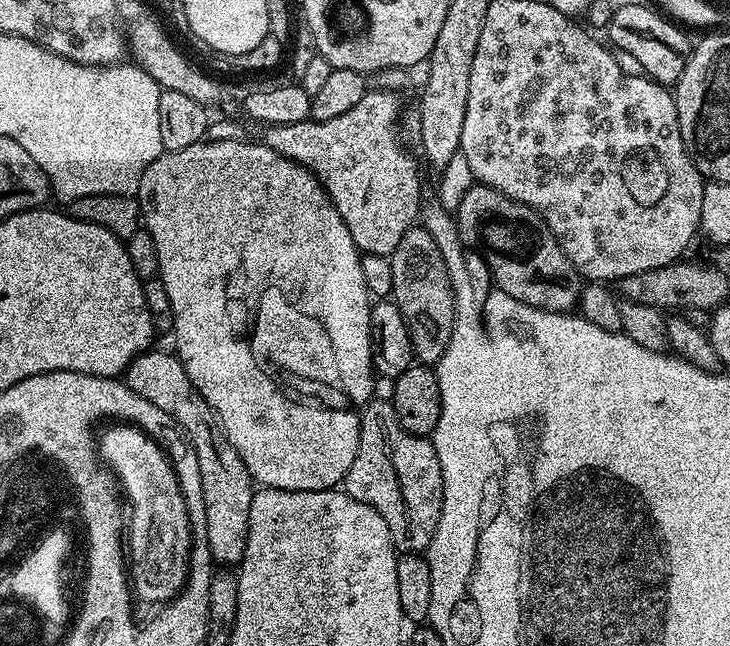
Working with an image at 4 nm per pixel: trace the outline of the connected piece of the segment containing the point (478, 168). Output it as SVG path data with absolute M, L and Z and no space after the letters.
M488 8L486 10L486 18L482 22L482 32L478 34L478 48L474 50L474 66L470 66L470 95L466 98L466 118L462 121L462 138L460 139L459 150L459 155L464 156L470 166L470 174L473 181L490 186L494 190L506 194L506 198L514 198L518 202L533 208L544 219L546 226L552 231L554 238L562 246L566 258L570 258L570 262L576 267L577 272L580 273L585 281L617 282L623 276L639 274L644 270L657 269L679 261L685 255L683 252L691 246L692 239L697 239L700 230L700 215L702 214L702 194L704 193L706 180L705 177L701 176L699 170L692 165L686 146L682 142L682 134L678 126L678 110L676 109L675 95L667 87L661 86L656 81L649 80L643 75L627 76L624 73L625 69L619 63L615 68L608 68L608 76L592 76L592 80L588 80L588 76L584 76L584 80L556 80L556 76L532 76L532 72L556 72L556 64L552 64L552 68L548 68L548 64L544 64L544 68L536 68L536 64L524 64L524 40L508 40L508 8Z

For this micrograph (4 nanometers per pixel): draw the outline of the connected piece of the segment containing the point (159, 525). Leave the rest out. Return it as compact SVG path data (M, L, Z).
M112 422L104 433L98 436L98 456L110 469L119 487L128 495L128 504L132 507L132 529L126 536L132 539L130 544L130 588L137 601L148 606L163 606L175 598L188 580L188 555L192 553L192 526L188 523L188 511L184 495L172 462L163 448L152 437L137 428L123 422Z

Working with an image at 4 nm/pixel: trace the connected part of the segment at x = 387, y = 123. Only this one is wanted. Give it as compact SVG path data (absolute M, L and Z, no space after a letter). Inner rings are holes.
M365 91L364 97L338 118L267 125L262 142L315 174L361 253L391 257L402 234L417 223L422 181L415 158L403 148L398 135L402 107L396 101L397 93L375 91Z

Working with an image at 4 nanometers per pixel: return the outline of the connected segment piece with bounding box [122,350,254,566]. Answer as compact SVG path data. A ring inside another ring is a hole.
M149 350L134 357L127 372L123 373L124 383L142 394L146 402L154 402L158 410L166 410L170 418L184 433L198 458L198 470L202 474L202 498L206 502L206 538L213 561L220 566L236 566L244 557L248 523L250 522L250 502L254 491L254 481L246 470L238 450L230 446L224 429L216 414L198 394L194 382L186 374L180 357L168 352Z

